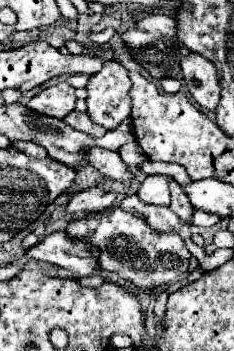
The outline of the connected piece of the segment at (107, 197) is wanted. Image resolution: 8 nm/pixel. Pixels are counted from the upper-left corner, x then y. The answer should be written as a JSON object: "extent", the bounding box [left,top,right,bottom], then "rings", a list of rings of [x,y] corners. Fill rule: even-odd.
{"extent":[67,186,117,216],"rings":[[[93,186],[93,188],[87,188],[79,194],[75,194],[71,198],[67,210],[73,216],[87,216],[87,214],[93,214],[93,212],[99,212],[99,210],[105,210],[105,208],[113,206],[115,198],[117,198],[117,194],[113,190]]]}

